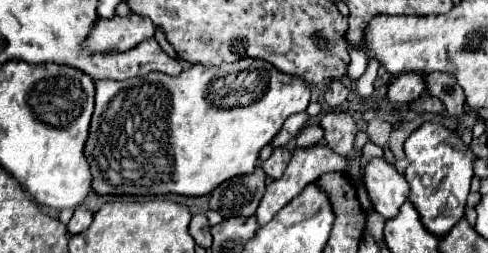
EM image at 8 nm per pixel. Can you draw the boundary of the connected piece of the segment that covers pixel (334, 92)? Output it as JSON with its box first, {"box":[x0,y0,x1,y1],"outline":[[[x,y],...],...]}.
{"box":[323,79,349,107],"outline":[[[335,79],[329,83],[329,89],[325,91],[323,99],[329,107],[339,107],[347,99],[347,93],[349,93],[349,89],[339,79]]]}

